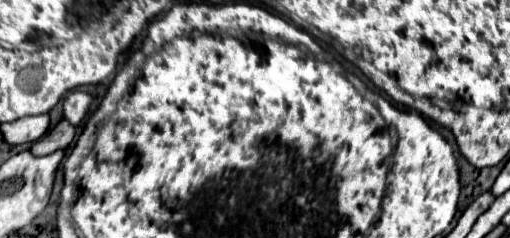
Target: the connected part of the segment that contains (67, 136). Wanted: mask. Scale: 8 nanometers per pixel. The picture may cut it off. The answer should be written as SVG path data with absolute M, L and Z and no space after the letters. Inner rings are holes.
M62 120L46 136L42 136L38 142L34 142L34 146L30 150L36 156L42 156L42 154L48 154L54 150L64 150L72 144L74 136L76 136L76 128L72 124L68 124L68 120Z

